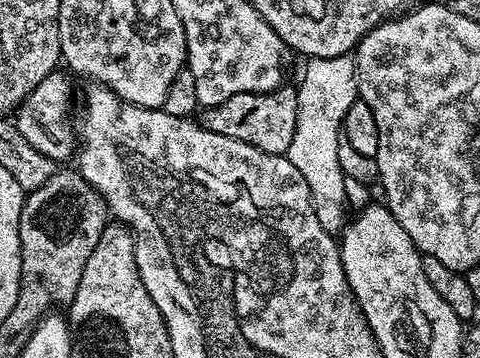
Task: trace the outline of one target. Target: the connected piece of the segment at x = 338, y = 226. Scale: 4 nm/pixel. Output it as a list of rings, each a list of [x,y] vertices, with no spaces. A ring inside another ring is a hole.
[[[352,55],[337,57],[309,57],[303,62],[304,74],[300,77],[300,85],[296,89],[298,99],[298,115],[294,127],[294,139],[290,139],[287,157],[298,171],[302,171],[302,179],[306,179],[306,187],[310,187],[312,206],[318,215],[318,223],[326,227],[326,231],[336,235],[346,224],[344,212],[349,212],[344,173],[338,163],[338,143],[343,130],[346,113],[358,99],[356,87],[356,59]]]

